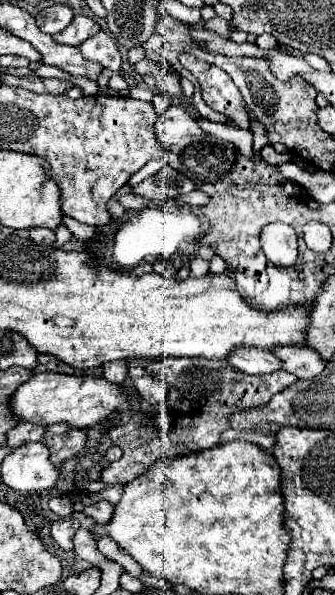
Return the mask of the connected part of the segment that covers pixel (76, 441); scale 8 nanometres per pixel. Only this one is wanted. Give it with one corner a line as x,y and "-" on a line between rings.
65,422
49,426
45,436
45,444
51,450
51,462
57,466
79,454
85,448
85,442
87,442
87,432
67,426

